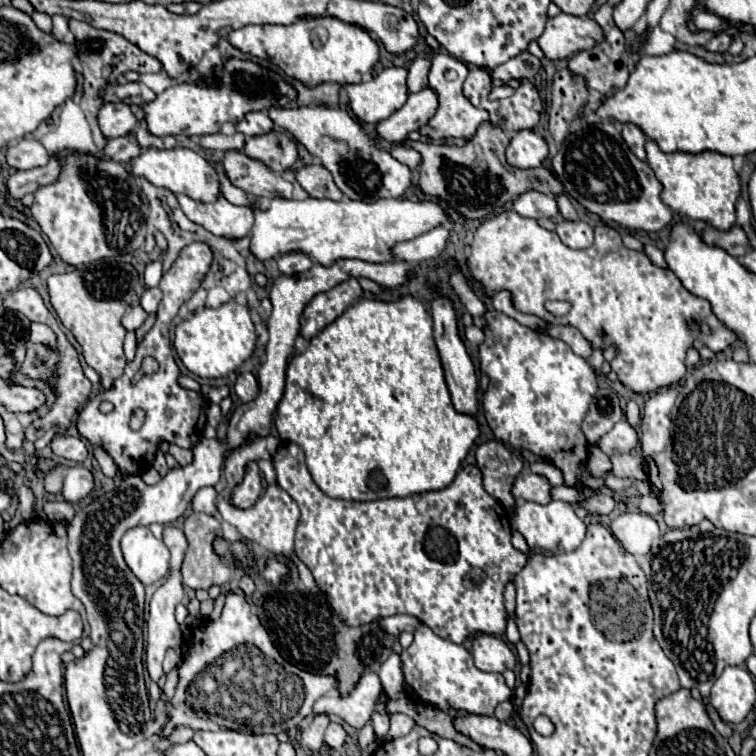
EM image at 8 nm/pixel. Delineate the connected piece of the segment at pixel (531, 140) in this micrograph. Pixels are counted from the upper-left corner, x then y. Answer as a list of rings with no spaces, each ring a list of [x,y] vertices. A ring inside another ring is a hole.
[[[521,130],[513,134],[507,146],[507,162],[515,168],[529,170],[539,168],[547,158],[547,142],[533,134],[533,130]]]

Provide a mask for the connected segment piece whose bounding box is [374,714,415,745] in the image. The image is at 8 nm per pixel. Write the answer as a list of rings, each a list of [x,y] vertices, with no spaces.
[[[389,714],[390,720],[390,729],[383,740],[379,741],[377,739],[374,740],[375,744],[382,744],[383,742],[387,742],[390,739],[399,738],[399,736],[405,736],[405,734],[409,734],[411,732],[411,728],[415,726],[415,722],[413,722],[413,718],[411,716],[407,716],[407,714]]]

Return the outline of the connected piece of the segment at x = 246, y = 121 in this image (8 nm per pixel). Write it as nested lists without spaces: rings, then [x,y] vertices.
[[[249,112],[239,124],[237,124],[237,132],[245,134],[245,136],[261,136],[265,132],[271,132],[275,128],[273,120],[269,118],[267,112]]]

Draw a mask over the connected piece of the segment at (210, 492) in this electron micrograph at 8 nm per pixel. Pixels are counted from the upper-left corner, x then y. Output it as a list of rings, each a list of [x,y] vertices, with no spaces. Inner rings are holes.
[[[213,486],[201,488],[195,498],[193,498],[193,510],[195,512],[205,512],[205,514],[215,514],[217,512],[217,492]]]

